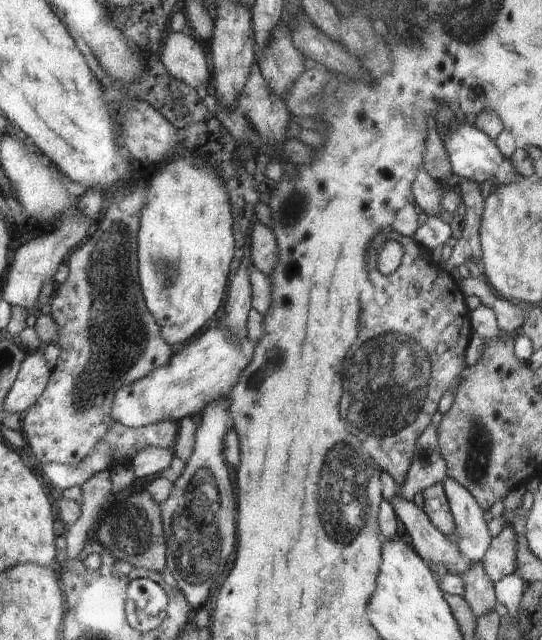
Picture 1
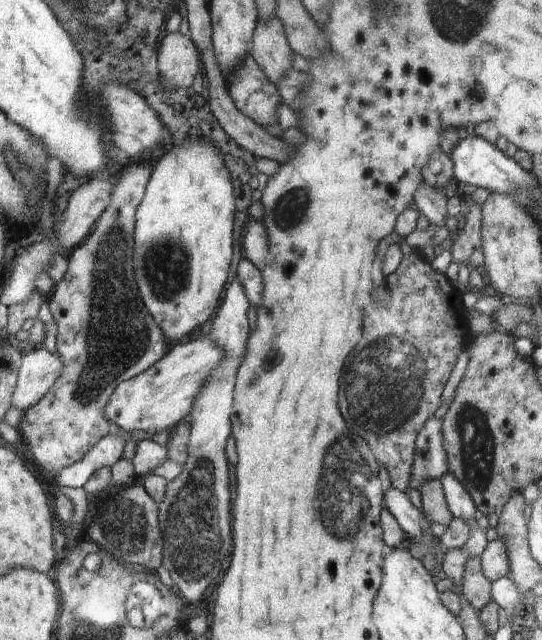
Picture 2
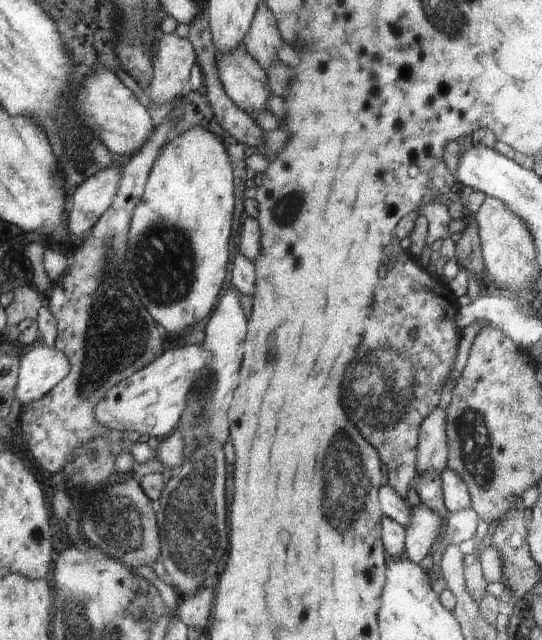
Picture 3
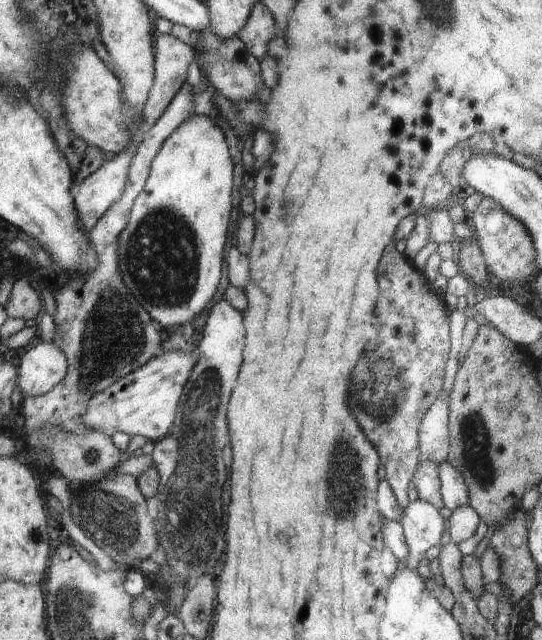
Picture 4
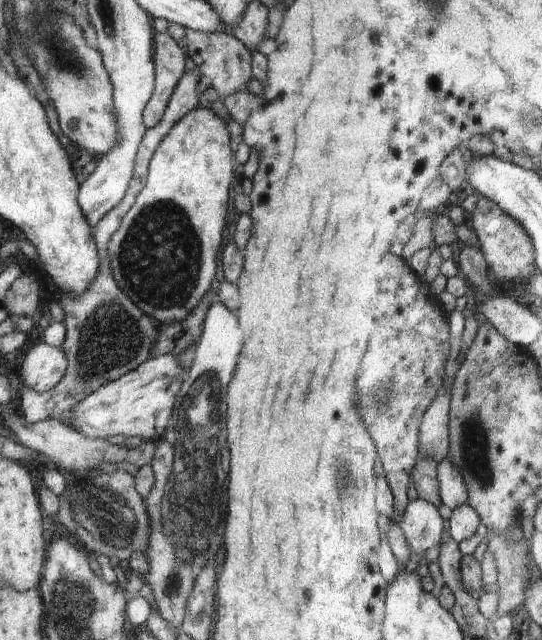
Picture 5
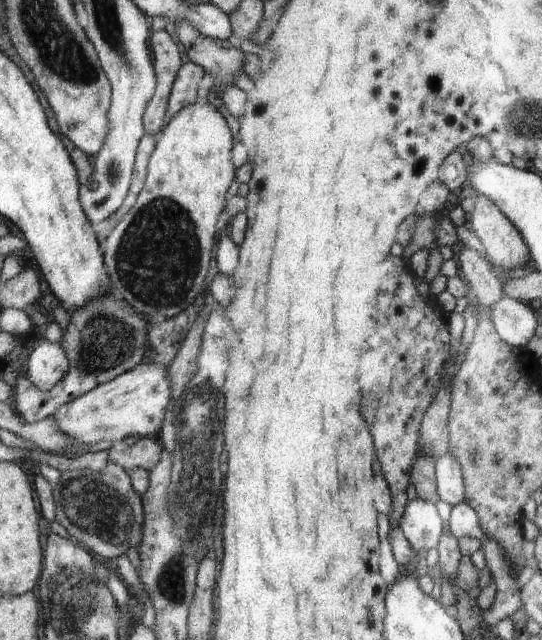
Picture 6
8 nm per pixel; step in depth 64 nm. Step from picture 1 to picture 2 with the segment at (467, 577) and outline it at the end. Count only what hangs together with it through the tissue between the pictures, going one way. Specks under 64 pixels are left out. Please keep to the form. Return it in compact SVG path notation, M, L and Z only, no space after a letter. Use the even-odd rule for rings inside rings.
M467 555L461 586L462 598L479 612L486 602L490 602L490 584L490 580L484 576L481 557Z

